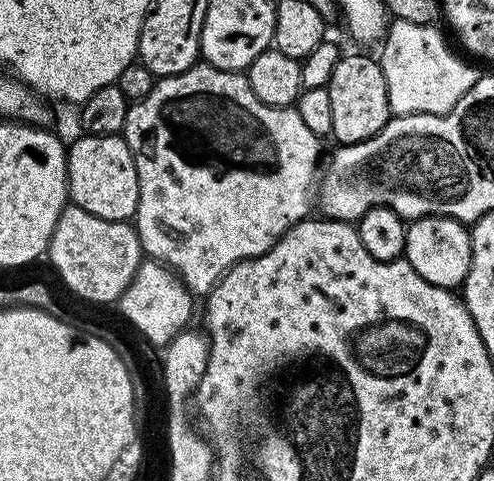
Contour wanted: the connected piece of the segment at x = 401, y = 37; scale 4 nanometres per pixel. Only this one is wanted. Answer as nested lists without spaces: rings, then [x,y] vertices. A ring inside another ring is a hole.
[[[393,18],[387,26],[378,60],[388,86],[389,107],[394,115],[446,115],[475,84],[478,72],[458,59],[433,24]]]

